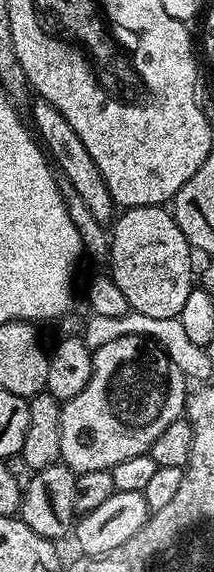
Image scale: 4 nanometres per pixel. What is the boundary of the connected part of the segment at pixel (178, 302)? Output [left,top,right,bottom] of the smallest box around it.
[108,205,196,322]

